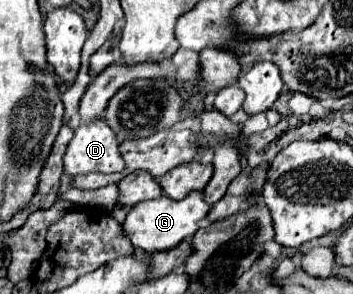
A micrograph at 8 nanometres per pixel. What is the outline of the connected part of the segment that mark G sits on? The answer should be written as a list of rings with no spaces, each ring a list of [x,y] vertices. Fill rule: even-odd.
[[[192,191],[182,201],[174,201],[174,199],[166,197],[166,195],[162,195],[158,199],[142,201],[138,205],[134,205],[130,209],[130,213],[126,215],[126,221],[124,221],[122,229],[130,237],[132,245],[142,253],[154,253],[154,251],[160,251],[160,249],[172,249],[180,241],[190,239],[200,229],[200,225],[204,223],[210,209],[212,207],[206,203],[204,191]]]

